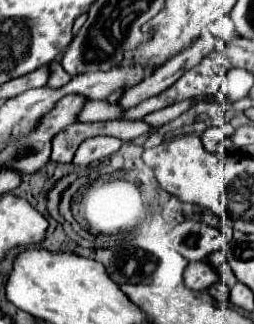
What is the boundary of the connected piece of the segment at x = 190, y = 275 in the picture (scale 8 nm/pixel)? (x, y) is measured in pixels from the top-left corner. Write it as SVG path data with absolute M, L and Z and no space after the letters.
M210 261L188 263L184 271L184 283L190 289L208 289L218 281L218 271L212 267Z

